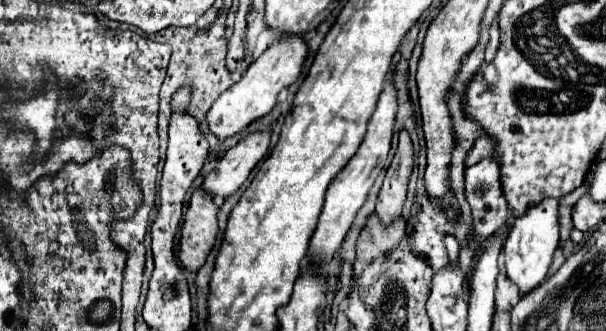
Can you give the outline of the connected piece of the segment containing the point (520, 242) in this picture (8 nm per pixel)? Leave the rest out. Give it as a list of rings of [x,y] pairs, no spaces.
[[[548,198],[538,204],[538,208],[530,208],[520,220],[514,220],[508,240],[504,244],[504,268],[508,280],[512,280],[520,296],[536,290],[548,276],[552,256],[560,242],[560,228],[558,228],[558,200]]]

